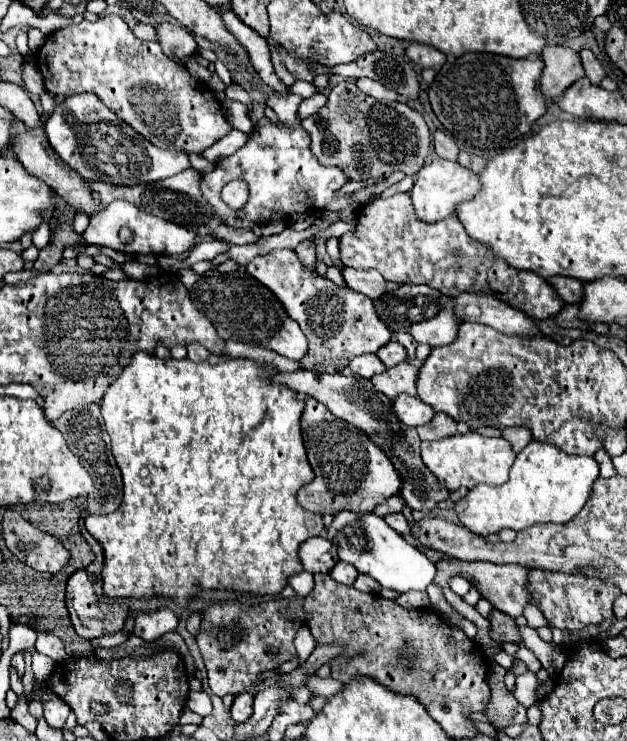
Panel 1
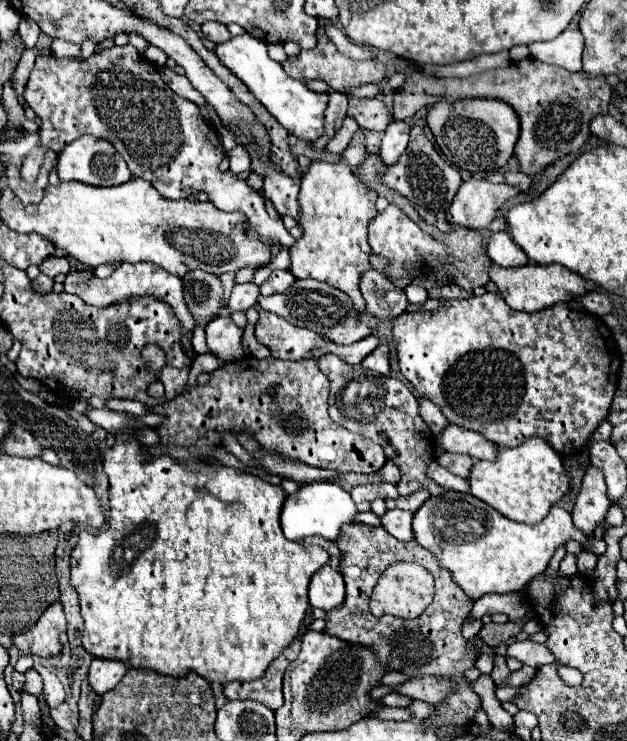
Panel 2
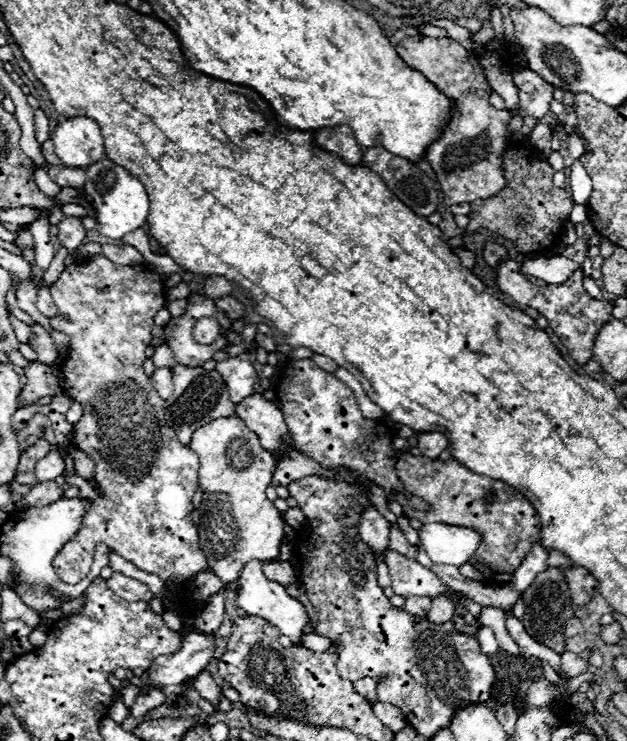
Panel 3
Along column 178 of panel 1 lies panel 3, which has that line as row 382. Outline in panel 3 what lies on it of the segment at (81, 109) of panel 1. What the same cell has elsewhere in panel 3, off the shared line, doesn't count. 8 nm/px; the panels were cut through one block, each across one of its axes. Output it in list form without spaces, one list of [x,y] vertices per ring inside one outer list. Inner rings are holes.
[[[156,368],[154,374],[152,374],[152,384],[156,388],[156,392],[160,394],[160,398],[168,400],[172,390],[174,390],[174,384],[172,384],[172,370],[170,368]]]

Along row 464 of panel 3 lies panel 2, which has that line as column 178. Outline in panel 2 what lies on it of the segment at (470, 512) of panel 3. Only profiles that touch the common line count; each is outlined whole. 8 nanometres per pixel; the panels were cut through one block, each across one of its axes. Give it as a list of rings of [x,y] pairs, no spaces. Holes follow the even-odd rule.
[[[254,356],[232,360],[232,362],[222,364],[218,370],[214,370],[206,386],[192,388],[176,396],[174,400],[166,402],[164,406],[152,408],[152,412],[162,414],[166,420],[164,424],[156,426],[160,444],[148,450],[152,456],[168,454],[182,464],[198,464],[198,452],[210,452],[222,446],[224,432],[232,432],[232,434],[246,432],[254,436],[262,444],[262,448],[274,448],[274,452],[280,452],[280,456],[292,456],[292,460],[300,460],[314,468],[328,468],[328,470],[342,472],[342,474],[344,472],[364,472],[364,474],[378,472],[386,464],[384,450],[372,440],[366,440],[364,436],[354,434],[334,424],[328,416],[328,394],[330,394],[330,384],[326,376],[318,370],[316,360],[282,362],[276,358],[258,360]],[[268,388],[276,390],[274,396],[266,392]],[[188,448],[196,448],[198,452],[188,452]]]

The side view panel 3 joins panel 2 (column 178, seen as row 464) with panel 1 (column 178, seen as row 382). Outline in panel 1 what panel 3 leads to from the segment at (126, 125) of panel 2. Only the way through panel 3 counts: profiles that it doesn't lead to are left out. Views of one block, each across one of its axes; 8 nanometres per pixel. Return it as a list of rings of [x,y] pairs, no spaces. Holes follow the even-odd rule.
[[[100,16],[96,22],[82,20],[80,24],[54,32],[38,48],[34,62],[40,62],[36,64],[36,68],[44,76],[44,86],[48,94],[56,98],[58,96],[68,98],[72,94],[92,92],[120,120],[130,124],[138,134],[142,134],[158,148],[170,148],[186,154],[200,154],[232,130],[214,92],[208,90],[202,82],[194,80],[184,64],[168,60],[158,42],[138,40],[120,16]]]

